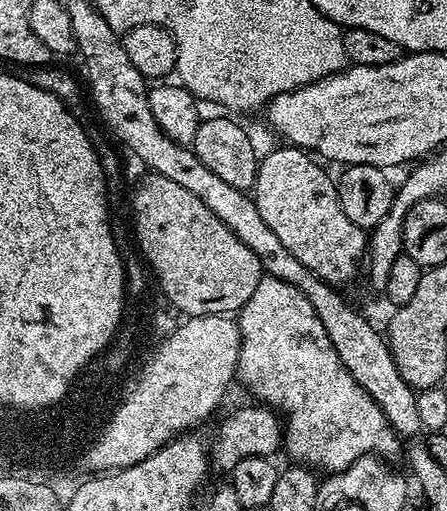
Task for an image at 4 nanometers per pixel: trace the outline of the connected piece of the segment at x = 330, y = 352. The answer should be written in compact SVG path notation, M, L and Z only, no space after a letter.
M263 276L248 304L242 306L236 321L242 337L237 381L242 381L258 397L255 399L261 405L284 416L284 454L286 450L291 463L332 475L346 470L358 458L387 456L397 452L399 435L388 424L380 404L376 404L364 388L360 388L348 368L344 368L340 356L336 356L336 348L332 348L324 332L324 324L320 324L314 315L312 304L304 292L284 280Z

